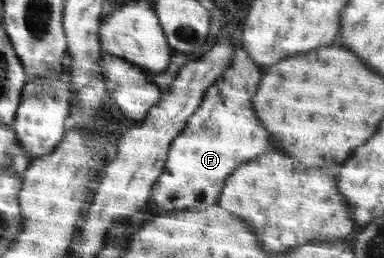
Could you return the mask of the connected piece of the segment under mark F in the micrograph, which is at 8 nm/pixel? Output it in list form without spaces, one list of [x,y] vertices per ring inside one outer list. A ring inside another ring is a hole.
[[[238,50],[238,56],[234,58],[234,63],[230,66],[226,78],[222,75],[222,80],[218,79],[218,84],[214,84],[214,88],[210,87],[210,91],[204,92],[205,98],[201,106],[194,111],[187,126],[173,140],[172,147],[169,148],[165,172],[153,188],[154,202],[164,212],[172,213],[187,208],[212,206],[222,195],[226,180],[238,167],[272,150],[270,140],[268,140],[270,136],[266,132],[269,129],[261,124],[260,117],[254,118],[257,115],[252,110],[254,99],[252,96],[261,82],[261,68],[248,52],[244,54],[242,50]]]

